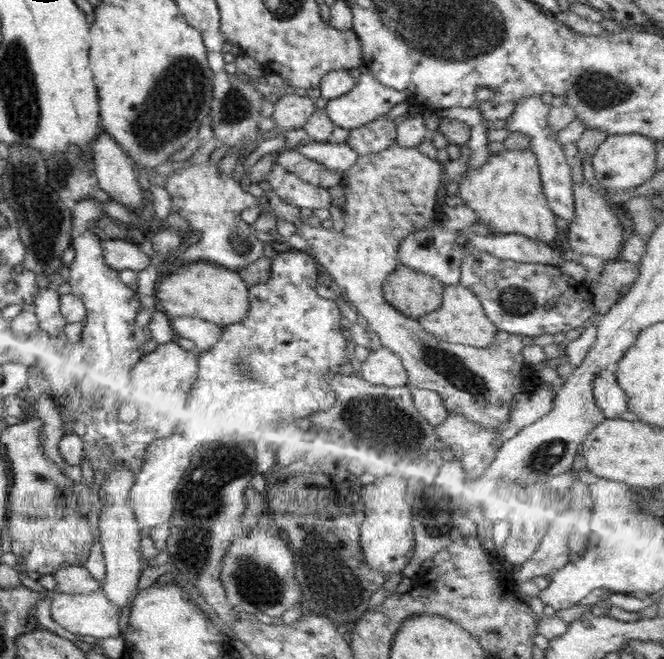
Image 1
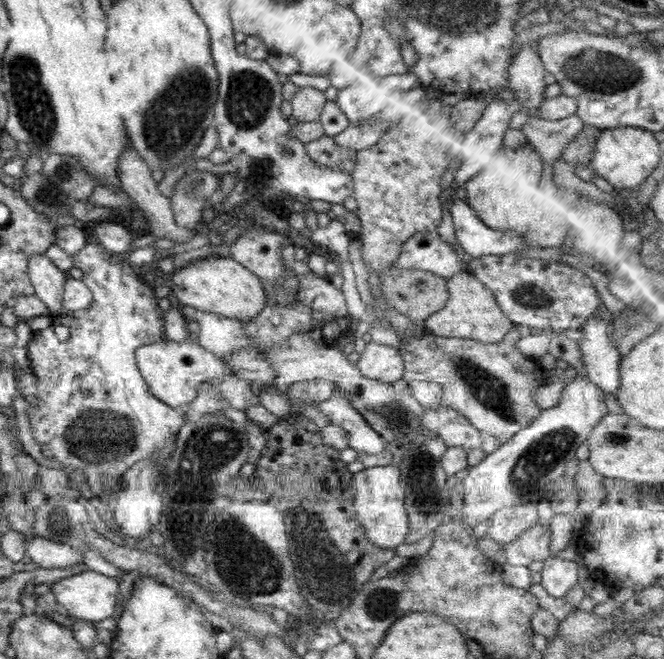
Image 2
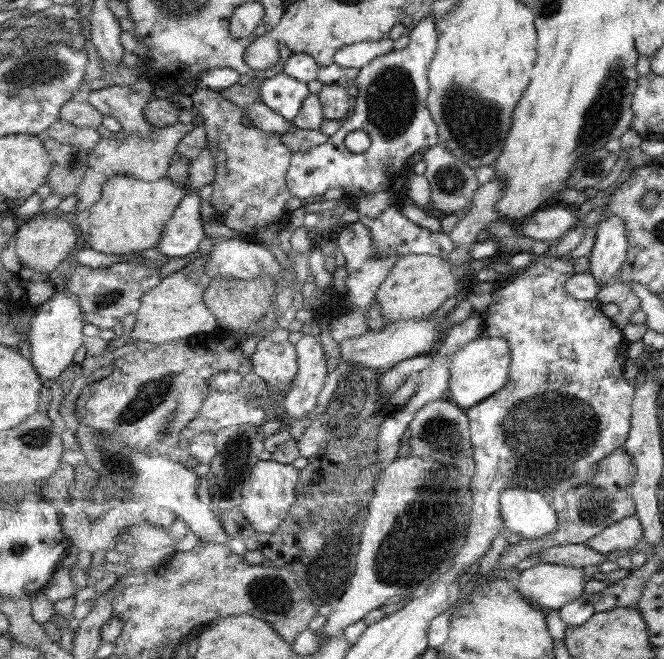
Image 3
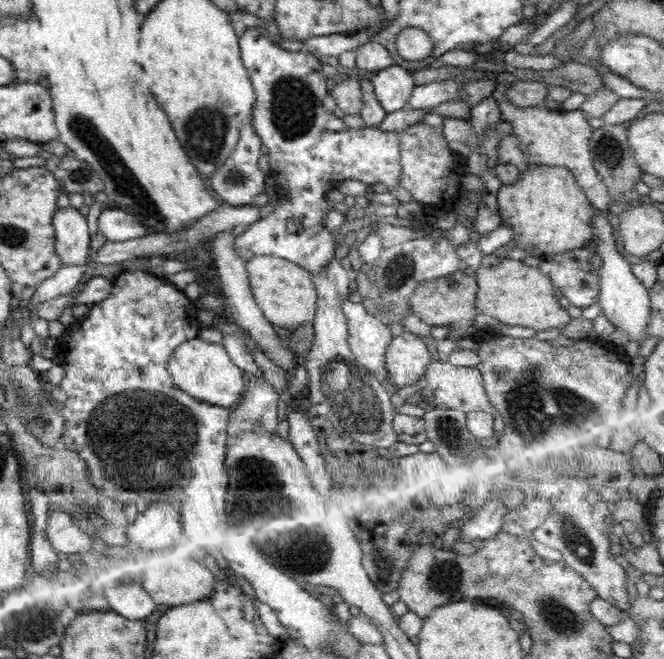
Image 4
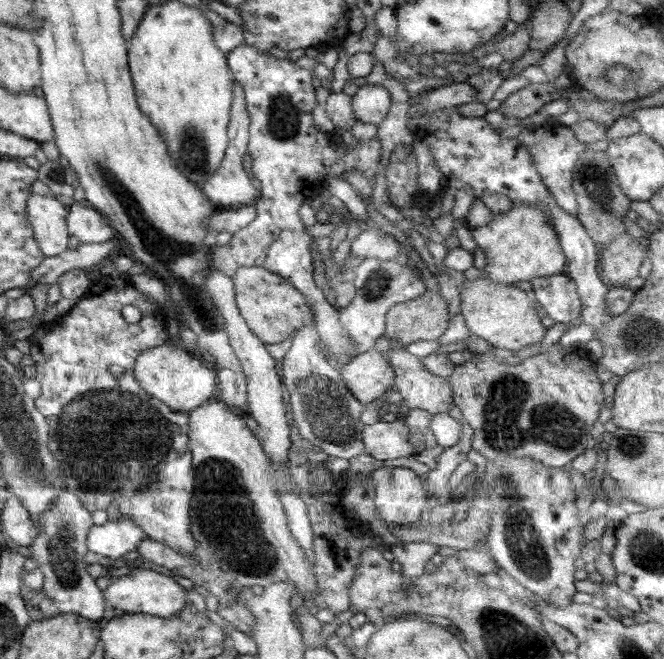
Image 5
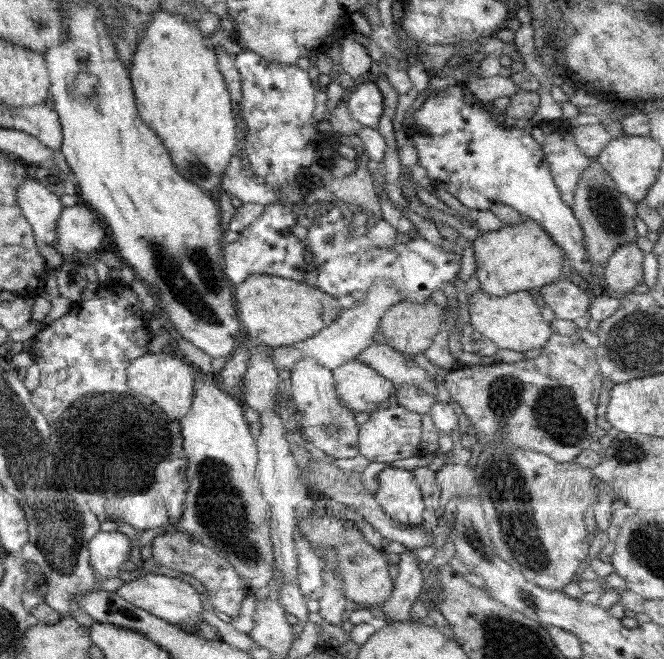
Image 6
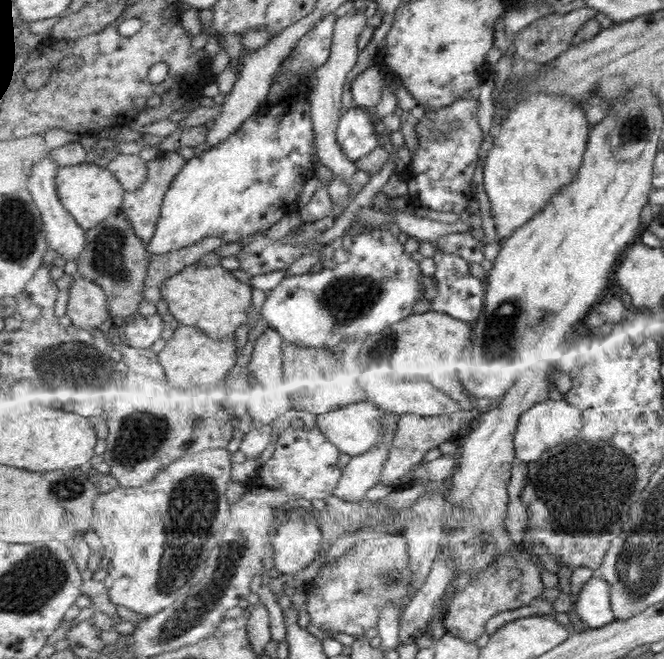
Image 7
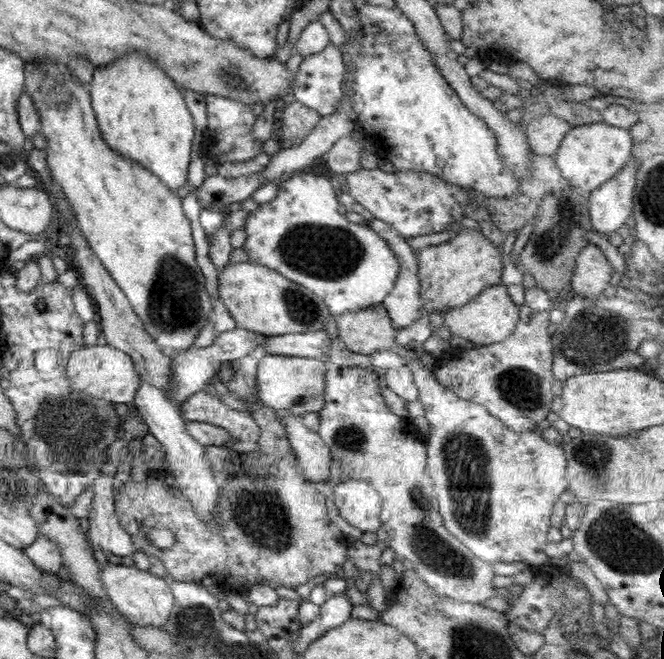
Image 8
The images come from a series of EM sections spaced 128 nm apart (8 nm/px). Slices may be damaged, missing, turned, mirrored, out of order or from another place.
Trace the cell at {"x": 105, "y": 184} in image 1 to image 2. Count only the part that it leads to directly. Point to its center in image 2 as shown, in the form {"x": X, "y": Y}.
{"x": 134, "y": 176}

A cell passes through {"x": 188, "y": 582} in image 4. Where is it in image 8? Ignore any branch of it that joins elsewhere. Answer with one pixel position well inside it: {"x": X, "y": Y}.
{"x": 143, "y": 599}

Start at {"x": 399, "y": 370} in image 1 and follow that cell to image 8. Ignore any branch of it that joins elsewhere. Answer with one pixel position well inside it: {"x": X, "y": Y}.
{"x": 298, "y": 384}

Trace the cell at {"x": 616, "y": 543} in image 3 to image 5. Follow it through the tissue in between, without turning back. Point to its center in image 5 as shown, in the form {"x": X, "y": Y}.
{"x": 15, "y": 522}

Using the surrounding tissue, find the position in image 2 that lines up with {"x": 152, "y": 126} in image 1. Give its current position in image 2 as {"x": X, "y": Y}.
{"x": 161, "y": 112}

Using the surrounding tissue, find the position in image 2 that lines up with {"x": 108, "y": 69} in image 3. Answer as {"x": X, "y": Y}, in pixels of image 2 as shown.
{"x": 528, "y": 66}

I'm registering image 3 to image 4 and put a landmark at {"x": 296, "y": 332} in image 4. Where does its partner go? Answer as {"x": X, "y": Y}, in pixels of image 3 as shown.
{"x": 391, "y": 338}

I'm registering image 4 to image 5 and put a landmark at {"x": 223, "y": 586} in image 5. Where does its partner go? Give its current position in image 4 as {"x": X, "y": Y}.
{"x": 269, "y": 578}

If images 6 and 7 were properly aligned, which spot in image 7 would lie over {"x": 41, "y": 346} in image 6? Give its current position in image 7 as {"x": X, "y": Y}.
{"x": 659, "y": 388}

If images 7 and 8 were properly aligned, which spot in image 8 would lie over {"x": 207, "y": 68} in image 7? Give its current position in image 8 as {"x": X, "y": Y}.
{"x": 477, "y": 25}

